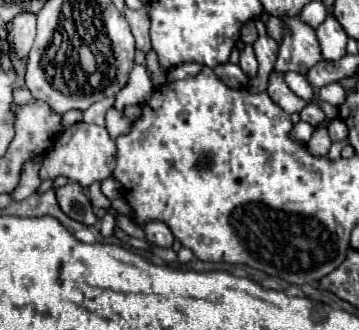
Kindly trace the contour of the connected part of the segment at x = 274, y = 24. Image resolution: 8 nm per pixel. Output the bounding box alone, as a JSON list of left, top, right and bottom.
[267,16,283,42]

